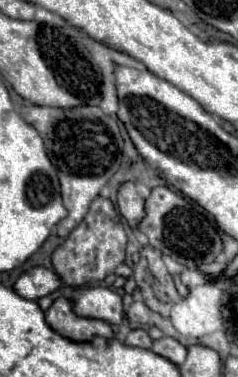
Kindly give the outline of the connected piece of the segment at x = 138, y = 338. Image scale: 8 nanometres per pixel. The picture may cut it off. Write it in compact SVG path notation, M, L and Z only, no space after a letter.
M133 329L127 339L125 339L125 345L133 345L133 347L143 347L143 349L151 349L153 341L149 337L149 333L145 329Z

